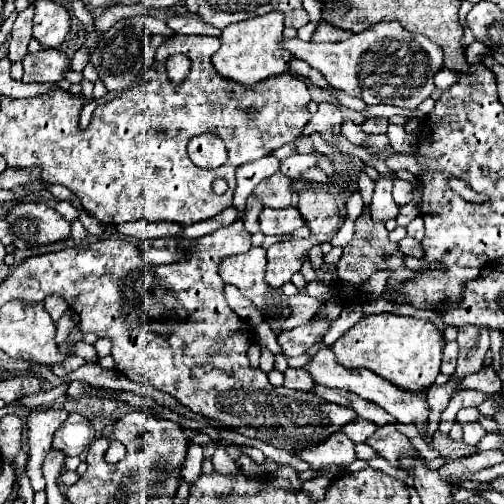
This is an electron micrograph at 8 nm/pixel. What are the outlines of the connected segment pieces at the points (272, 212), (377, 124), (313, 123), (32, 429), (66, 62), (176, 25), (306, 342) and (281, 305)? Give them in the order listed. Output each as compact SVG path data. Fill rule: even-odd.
M264 207L258 215L260 231L264 235L286 235L294 229L300 229L304 225L304 219L296 207L288 209L270 209Z
M380 117L376 121L366 121L362 125L362 131L366 131L366 133L386 133L386 129L388 129L388 119L384 119L384 117Z
M320 103L318 111L312 115L310 123L306 125L306 131L316 131L322 137L336 137L340 135L340 125L344 123L342 111L336 105Z
M34 409L28 413L28 457L32 463L42 463L52 447L54 431L66 417L64 409Z
M44 49L38 53L28 53L24 59L24 83L58 83L64 79L64 73L72 69L70 59L64 51Z
M170 17L166 25L176 33L176 35L210 35L210 37L220 37L222 31L204 23L198 17Z
M316 319L292 331L282 331L278 335L278 345L282 347L282 353L288 357L304 355L314 343L322 343L322 337L326 335L328 329L330 323L326 319Z
M252 247L246 253L240 255L228 255L226 259L220 259L218 275L224 283L230 283L240 289L242 295L254 301L256 307L266 317L278 317L282 315L282 309L286 309L288 297L280 291L268 287L264 281L264 269L266 269L266 249L264 247Z

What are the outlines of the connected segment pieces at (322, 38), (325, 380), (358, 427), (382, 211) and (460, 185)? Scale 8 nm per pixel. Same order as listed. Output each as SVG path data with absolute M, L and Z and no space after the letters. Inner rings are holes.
M320 23L312 35L312 41L314 43L338 43L338 41L344 41L346 37L350 37L350 31L342 31L338 27L330 27L328 23Z
M322 347L312 359L310 363L304 365L304 369L310 373L310 377L324 387L330 389L344 389L344 391L352 391L358 397L380 405L382 409L386 409L390 415L394 415L398 419L398 423L402 425L414 425L420 429L420 433L424 435L424 427L426 427L426 419L428 419L428 403L426 403L426 395L402 395L402 391L398 391L392 383L386 383L384 379L378 379L378 375L374 375L372 371L366 369L346 369L340 363L336 363L334 353L330 351L330 347Z
M354 419L346 427L342 427L342 433L348 439L352 439L354 443L364 443L364 439L368 439L376 429L378 429L378 425L374 425L374 423L368 423L364 419Z
M388 171L378 175L376 179L376 189L374 189L374 199L370 205L370 213L374 221L388 221L398 215L398 205L392 199L392 185L394 185L396 173Z
M448 179L448 185L450 185L450 189L454 191L454 193L458 193L462 199L466 199L466 201L476 201L476 203L486 203L488 201L488 197L484 195L484 193L476 193L476 191L472 191L468 185L466 185L466 181L462 181L462 179Z

